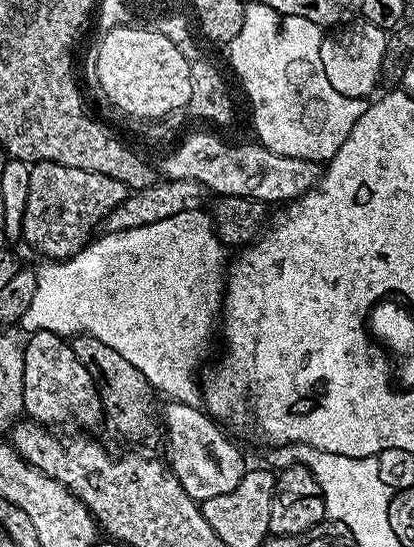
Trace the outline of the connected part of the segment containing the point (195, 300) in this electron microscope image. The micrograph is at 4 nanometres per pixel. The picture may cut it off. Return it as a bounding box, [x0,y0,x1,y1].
[20,210,228,404]

